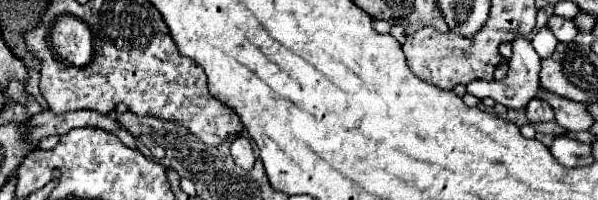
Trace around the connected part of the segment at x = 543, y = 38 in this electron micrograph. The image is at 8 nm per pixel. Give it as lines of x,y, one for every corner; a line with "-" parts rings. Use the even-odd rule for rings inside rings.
542,27
532,37
532,45
540,57
550,57
554,53
554,47
558,45
558,41
556,41
556,37
552,37
552,31
548,27

